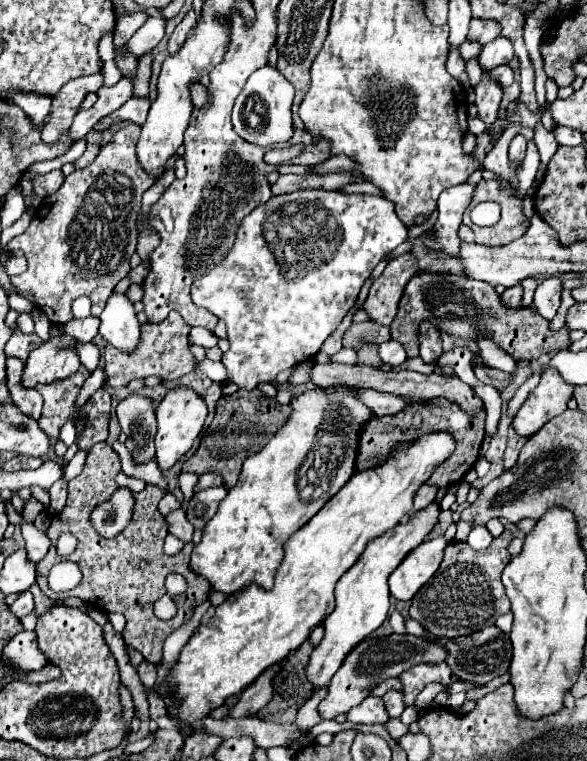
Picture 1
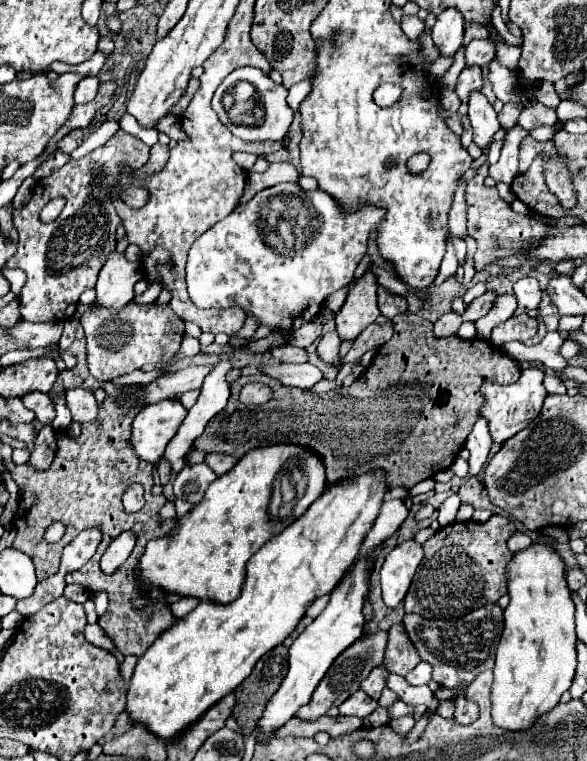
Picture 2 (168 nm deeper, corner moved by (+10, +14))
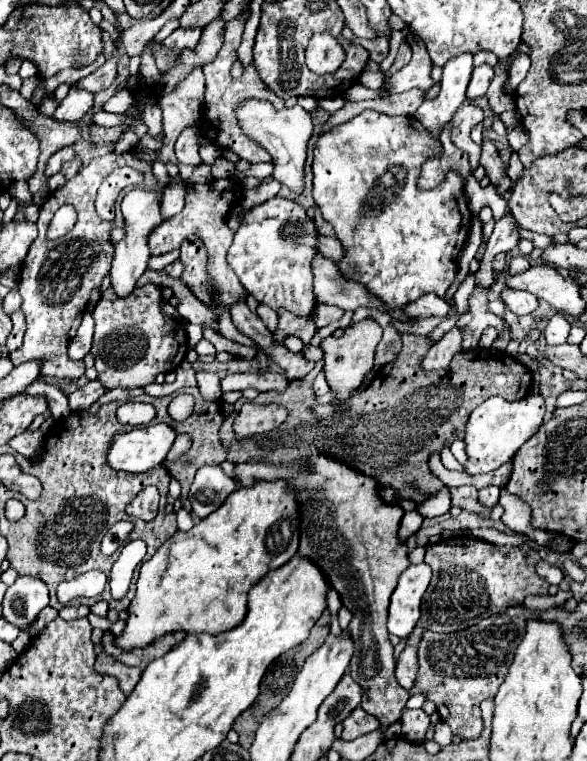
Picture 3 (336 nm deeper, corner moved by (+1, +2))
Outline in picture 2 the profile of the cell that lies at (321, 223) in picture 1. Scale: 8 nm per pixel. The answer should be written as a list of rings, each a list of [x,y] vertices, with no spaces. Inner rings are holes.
[[[275,184],[271,188],[265,188],[261,190],[259,194],[255,194],[253,200],[249,200],[247,204],[241,204],[237,206],[237,210],[233,210],[227,218],[223,218],[221,222],[217,222],[211,230],[207,230],[201,238],[197,238],[197,242],[191,246],[189,250],[189,260],[187,260],[187,288],[189,288],[189,296],[191,300],[195,302],[195,306],[199,308],[229,308],[231,304],[235,306],[241,306],[245,312],[251,312],[257,316],[259,324],[267,324],[269,328],[273,330],[297,330],[299,326],[303,326],[305,322],[311,322],[315,320],[315,316],[321,312],[321,306],[323,306],[323,300],[335,292],[335,290],[341,290],[343,286],[347,286],[351,280],[353,280],[353,274],[357,270],[357,264],[361,262],[361,258],[365,256],[365,250],[367,250],[367,238],[369,234],[377,228],[377,224],[385,218],[385,210],[383,208],[375,208],[375,206],[365,206],[353,214],[343,214],[341,208],[337,206],[337,202],[321,192],[321,190],[315,190],[315,192],[303,192],[299,188],[299,184]]]

